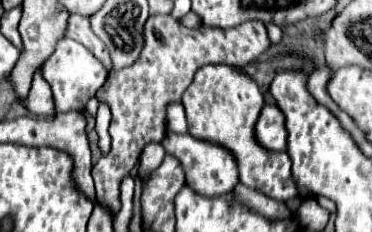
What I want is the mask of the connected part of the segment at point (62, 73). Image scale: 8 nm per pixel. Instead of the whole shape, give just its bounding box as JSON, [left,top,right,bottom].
[41,37,107,115]

